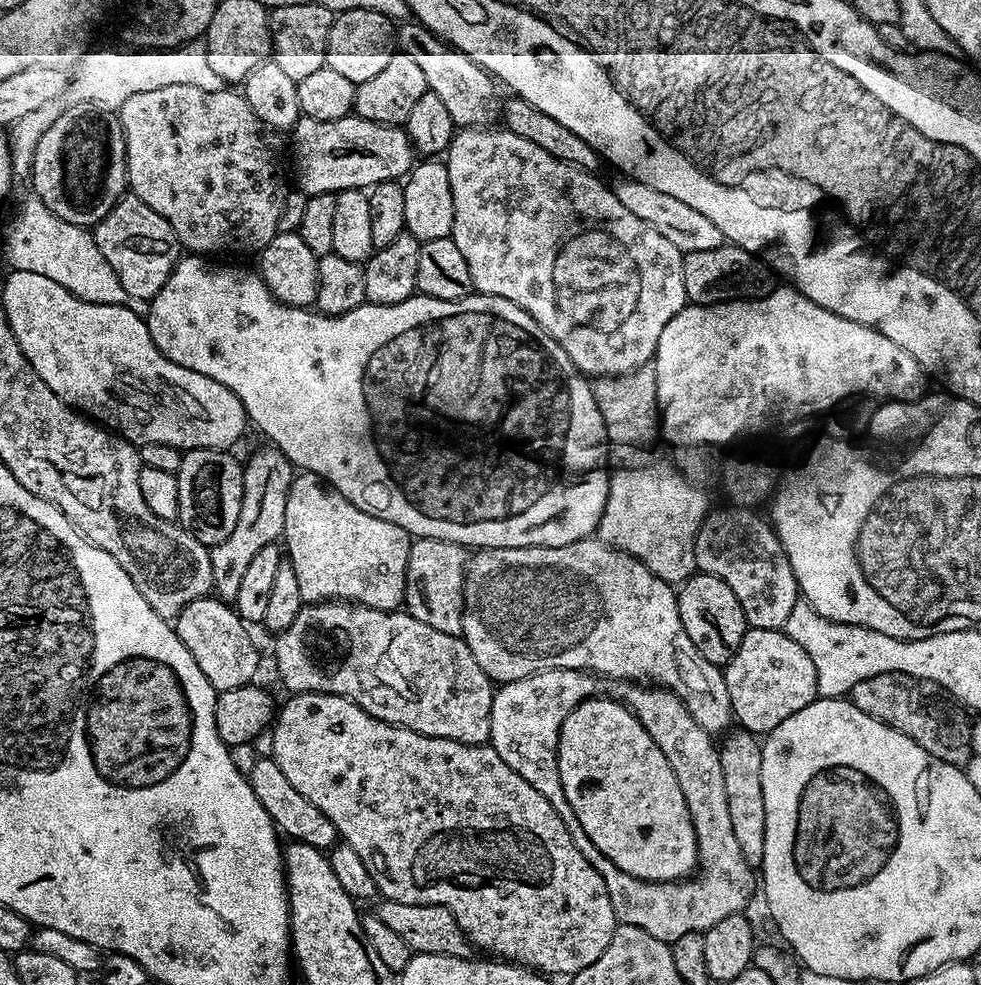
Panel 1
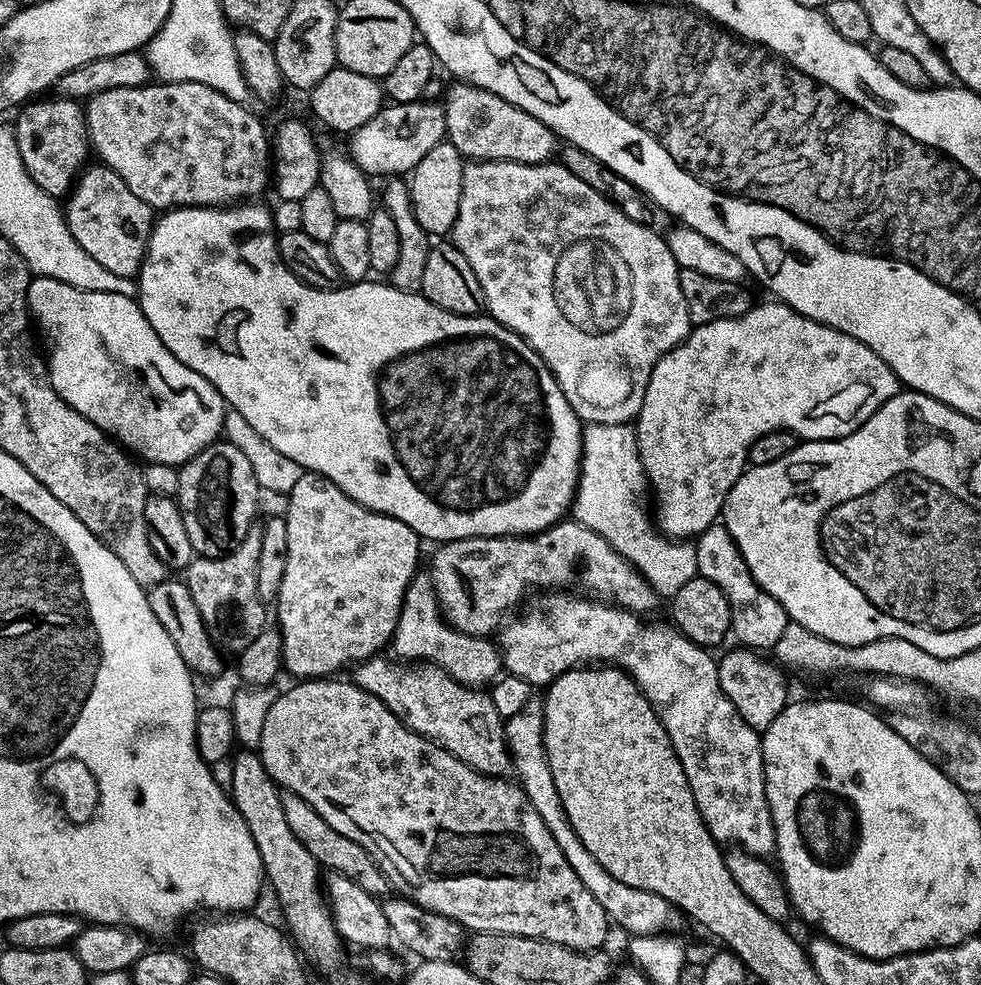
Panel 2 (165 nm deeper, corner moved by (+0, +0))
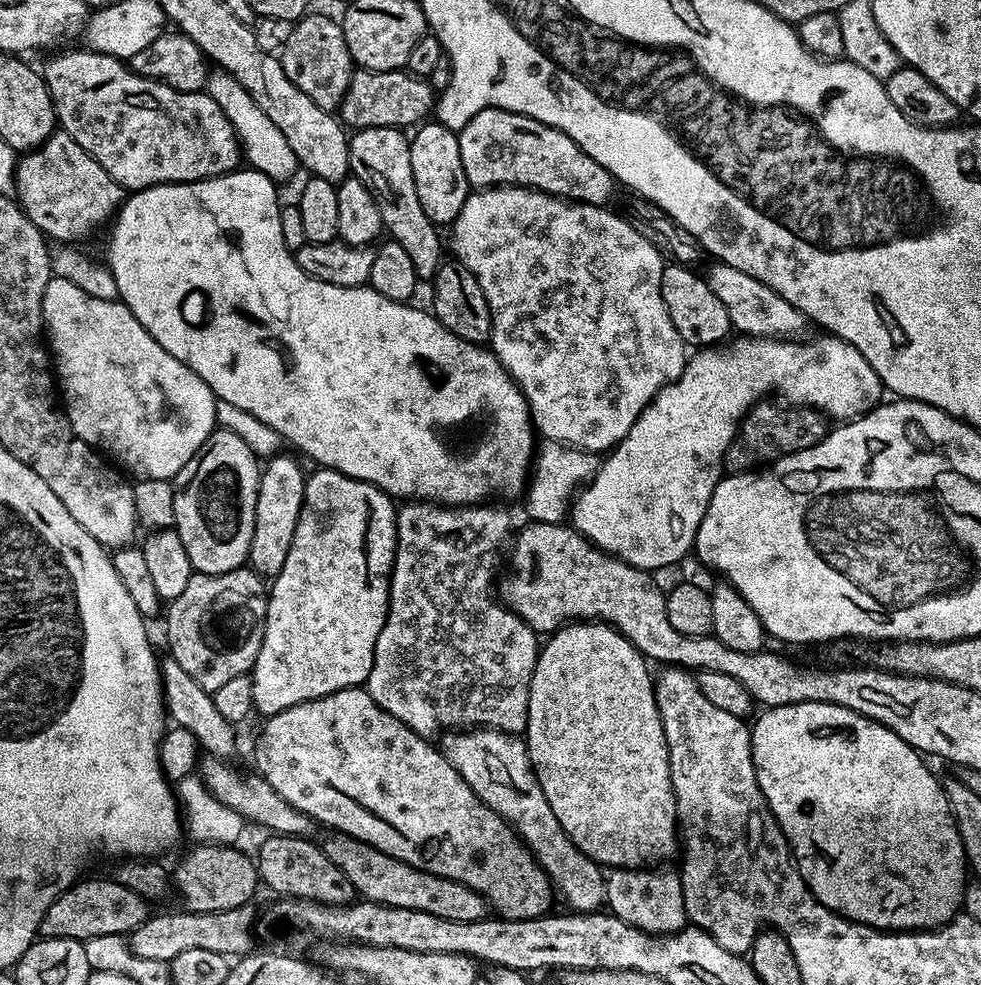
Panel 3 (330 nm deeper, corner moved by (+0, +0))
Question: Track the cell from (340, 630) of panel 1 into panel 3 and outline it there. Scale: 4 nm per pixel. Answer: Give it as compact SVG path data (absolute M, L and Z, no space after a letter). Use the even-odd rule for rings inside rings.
M470 728L467 730L448 730L443 733L442 751L450 766L462 774L464 781L478 794L478 798L490 810L494 810L498 815L507 820L517 835L527 844L539 861L541 868L547 873L548 879L552 882L552 887L569 904L573 913L595 912L605 907L606 886L604 885L606 876L601 865L590 859L562 830L562 822L554 818L554 810L550 810L550 802L546 802L546 794L542 794L542 786L538 786L538 778L532 769L528 745L519 735L511 732L503 732L497 728Z

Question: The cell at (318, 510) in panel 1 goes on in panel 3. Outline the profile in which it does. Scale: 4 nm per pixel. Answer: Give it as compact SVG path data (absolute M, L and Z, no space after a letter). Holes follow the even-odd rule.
M317 467L315 471L316 473L313 476L311 473L304 482L304 501L298 518L298 526L294 530L294 542L290 542L290 554L286 554L286 566L282 566L282 570L270 584L262 646L258 650L250 673L254 686L252 706L257 713L261 712L261 717L264 718L278 714L290 706L298 706L307 700L329 696L343 688L358 688L367 685L368 675L374 666L374 646L378 646L378 634L382 634L382 626L386 622L388 613L388 591L396 557L396 513L398 511L393 497L370 482L350 478L346 474L335 472L333 468Z

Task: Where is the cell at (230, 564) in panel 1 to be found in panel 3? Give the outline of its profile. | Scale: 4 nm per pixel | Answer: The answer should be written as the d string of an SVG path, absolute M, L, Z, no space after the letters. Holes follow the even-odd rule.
M251 567L235 568L217 576L196 572L186 582L186 590L166 608L171 660L211 693L234 678L249 675L262 646L267 609L265 581Z

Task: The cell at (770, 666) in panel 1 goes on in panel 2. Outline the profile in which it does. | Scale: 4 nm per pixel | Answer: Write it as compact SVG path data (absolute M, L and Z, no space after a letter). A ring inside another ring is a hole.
M743 646L733 647L733 652L728 652L724 657L719 657L716 669L718 670L718 682L734 702L734 710L751 728L763 730L778 718L778 714L783 710L785 704L789 703L788 684L784 681L785 673L771 659L763 660L759 651Z

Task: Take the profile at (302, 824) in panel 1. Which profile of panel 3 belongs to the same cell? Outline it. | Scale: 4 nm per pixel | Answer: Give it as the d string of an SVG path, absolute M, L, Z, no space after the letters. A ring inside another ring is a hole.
M332 830L327 835L328 837L322 840L326 858L330 858L330 862L334 862L334 866L338 866L338 870L342 870L342 874L346 874L353 893L360 900L369 900L375 904L385 904L402 910L422 910L422 914L435 914L437 918L450 918L454 922L474 922L475 920L485 919L489 915L490 905L488 901L479 892L474 891L462 882L454 882L450 878L442 878L438 874L418 870L414 866L410 866L358 838L348 836L344 832Z

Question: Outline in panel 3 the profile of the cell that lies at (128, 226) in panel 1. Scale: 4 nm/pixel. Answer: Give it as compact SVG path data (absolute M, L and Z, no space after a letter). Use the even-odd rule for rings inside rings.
M63 130L53 132L42 146L19 157L14 190L30 222L52 242L80 242L76 240L94 235L115 217L126 199L124 187L114 182L114 178Z

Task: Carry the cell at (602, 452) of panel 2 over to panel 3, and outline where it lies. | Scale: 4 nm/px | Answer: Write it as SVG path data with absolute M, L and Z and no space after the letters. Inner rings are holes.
M544 440L541 445L534 456L534 475L526 485L524 508L528 511L529 521L538 524L559 524L569 515L570 505L576 493L596 475L598 456L595 452L584 452L581 448L574 448L570 444L560 444L557 440Z

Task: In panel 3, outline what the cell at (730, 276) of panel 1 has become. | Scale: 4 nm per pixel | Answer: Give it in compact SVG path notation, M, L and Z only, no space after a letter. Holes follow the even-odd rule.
M675 262L665 263L662 270L662 302L666 302L670 322L674 322L674 330L678 330L685 345L699 350L727 341L733 326L730 314L726 314L726 306L722 306L714 290L710 290L707 279L703 275L695 276L692 272L691 267Z

